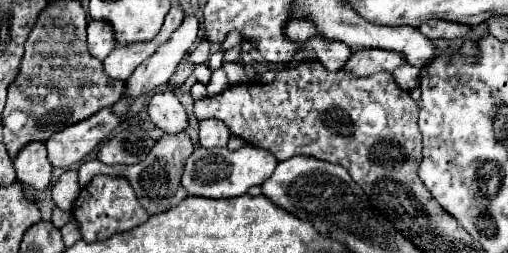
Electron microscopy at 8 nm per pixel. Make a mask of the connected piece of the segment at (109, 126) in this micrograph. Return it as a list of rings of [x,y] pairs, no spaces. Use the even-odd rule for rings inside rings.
[[[105,107],[105,109],[101,109],[99,113],[95,113],[95,117],[83,119],[83,121],[79,121],[79,123],[75,123],[75,125],[69,125],[67,129],[51,135],[51,137],[47,139],[47,143],[45,143],[45,145],[47,145],[47,151],[49,151],[49,161],[51,161],[51,165],[53,165],[53,167],[69,167],[69,165],[73,165],[73,163],[79,163],[79,161],[81,161],[85,155],[89,155],[123,119],[127,119],[127,117],[117,117],[117,115],[113,115],[113,113]]]

